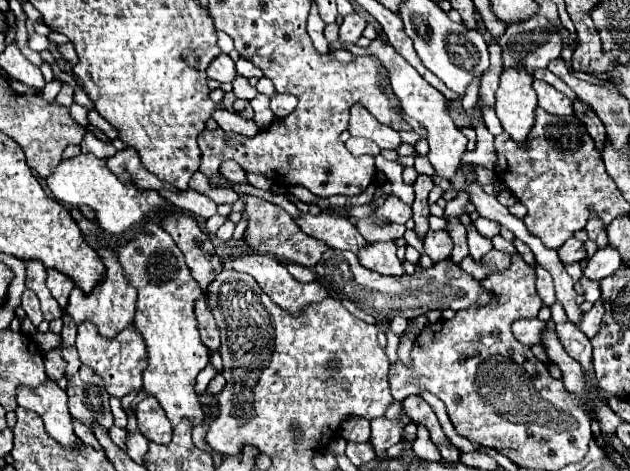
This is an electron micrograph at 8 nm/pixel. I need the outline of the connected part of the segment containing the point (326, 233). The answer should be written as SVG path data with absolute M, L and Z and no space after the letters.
M301 214L295 220L301 230L317 240L323 240L327 246L337 248L337 250L351 250L351 252L359 252L361 248L367 246L367 240L359 234L359 230L355 228L353 222L349 222L349 218L341 218L341 216L331 216L331 214Z

